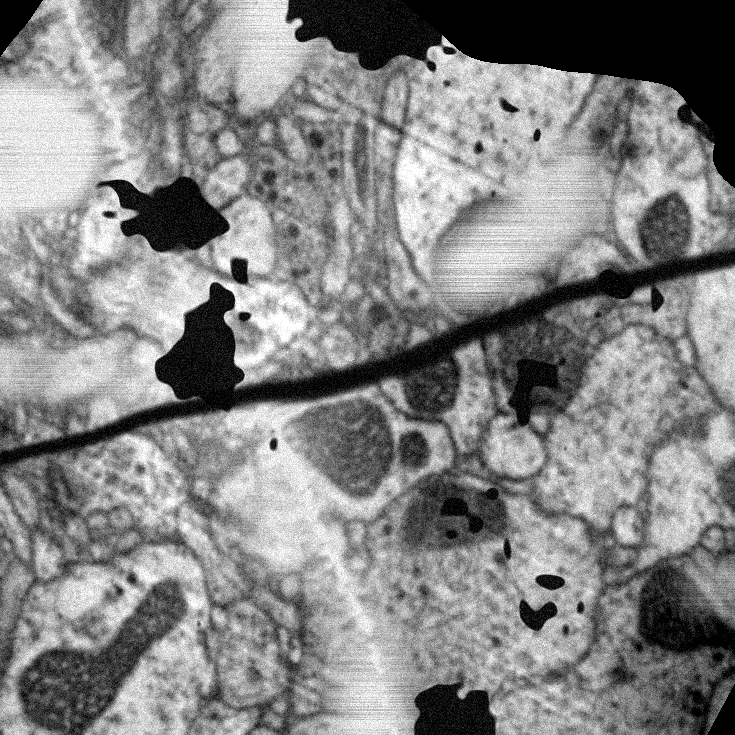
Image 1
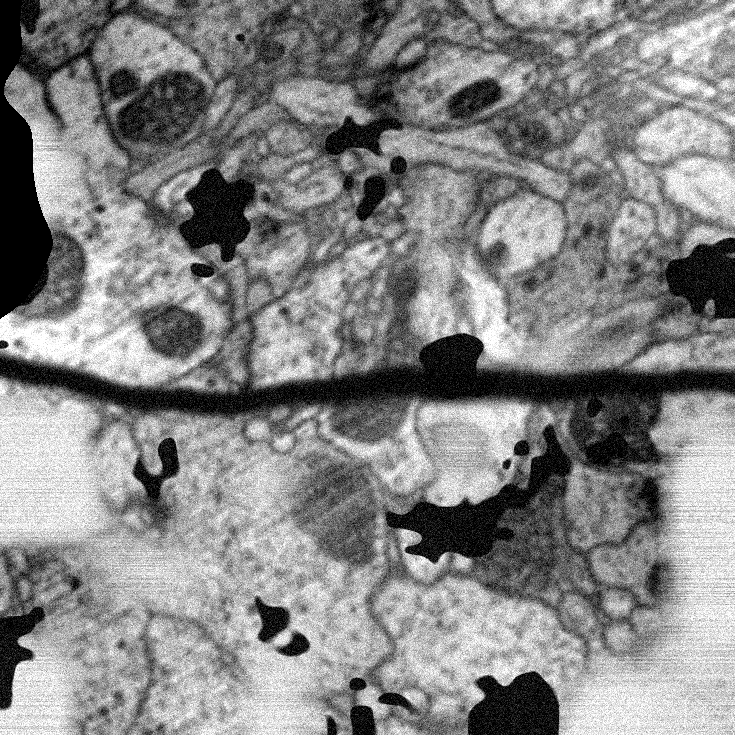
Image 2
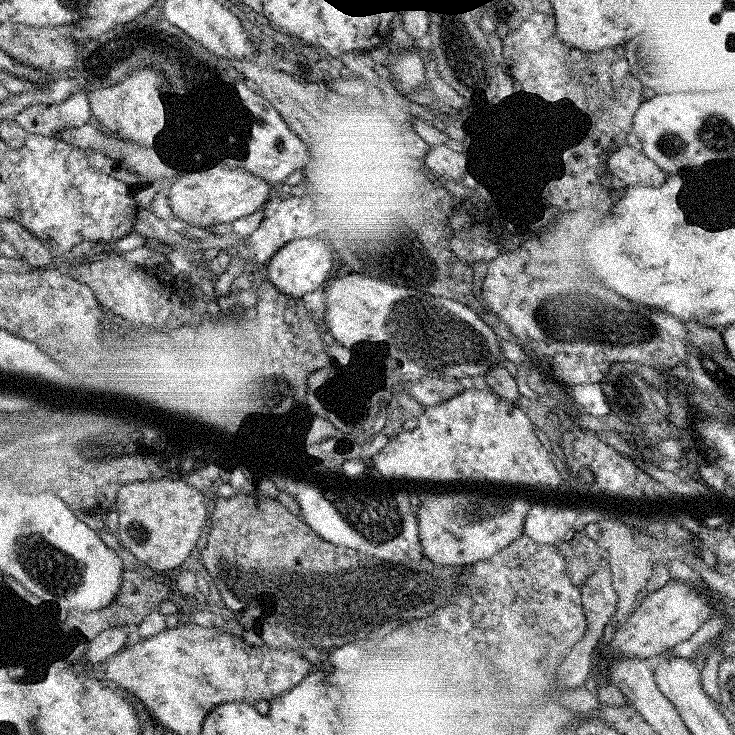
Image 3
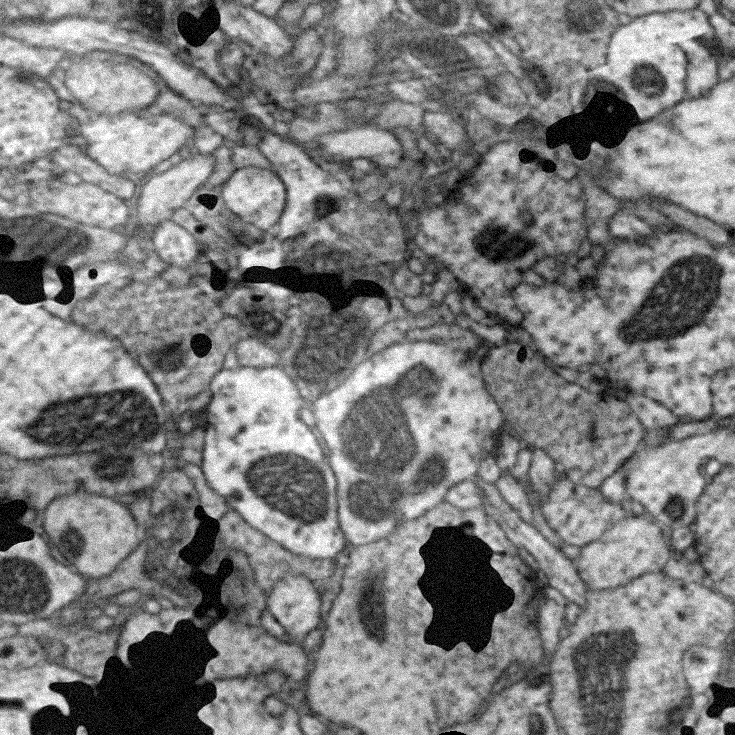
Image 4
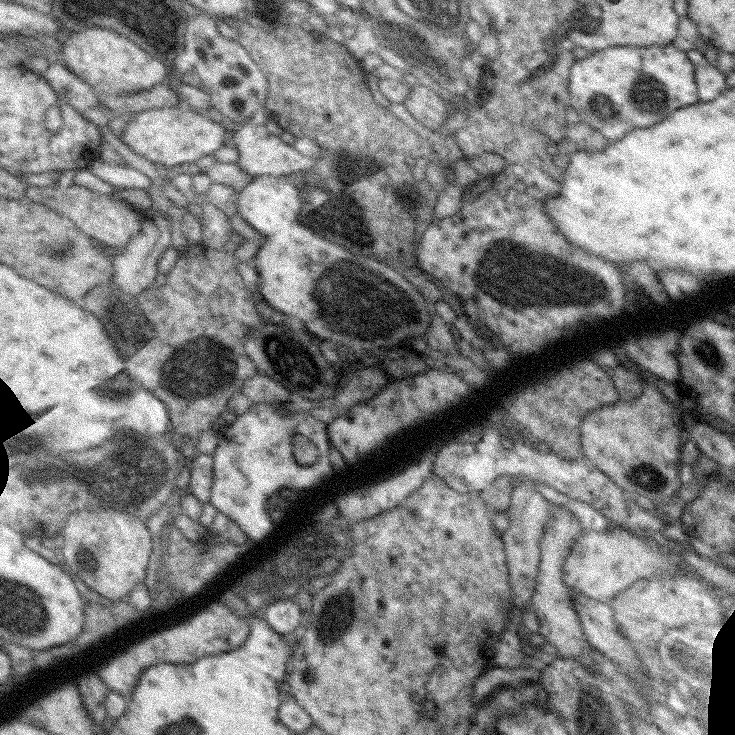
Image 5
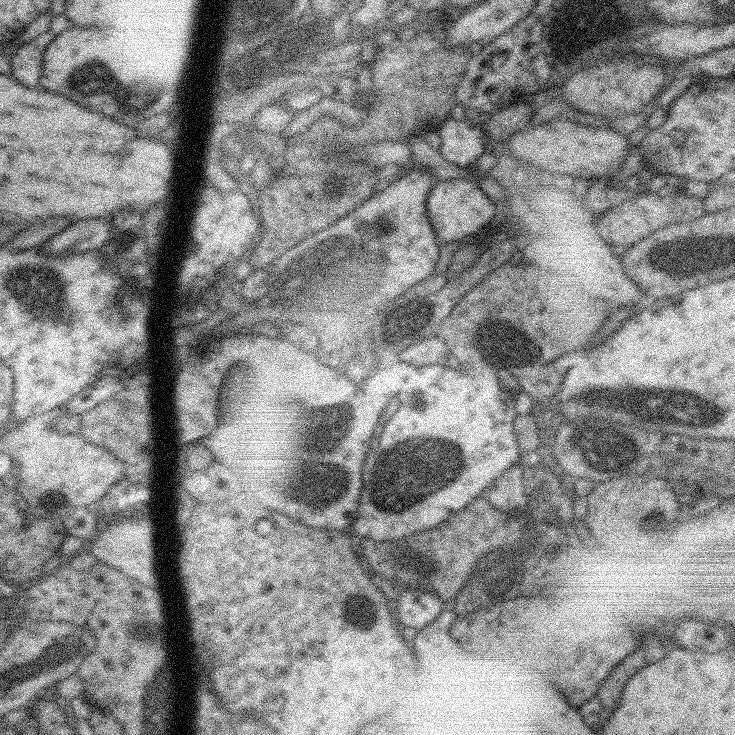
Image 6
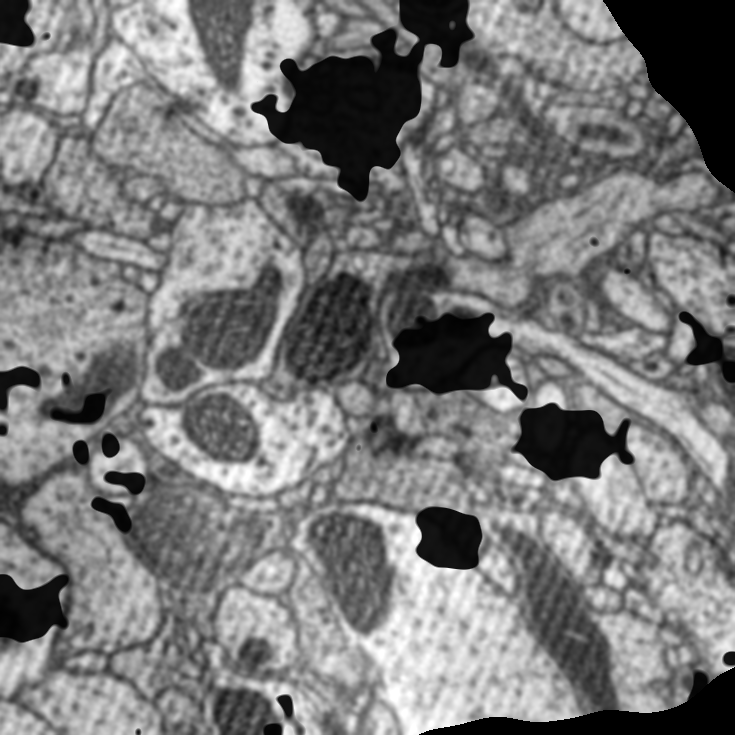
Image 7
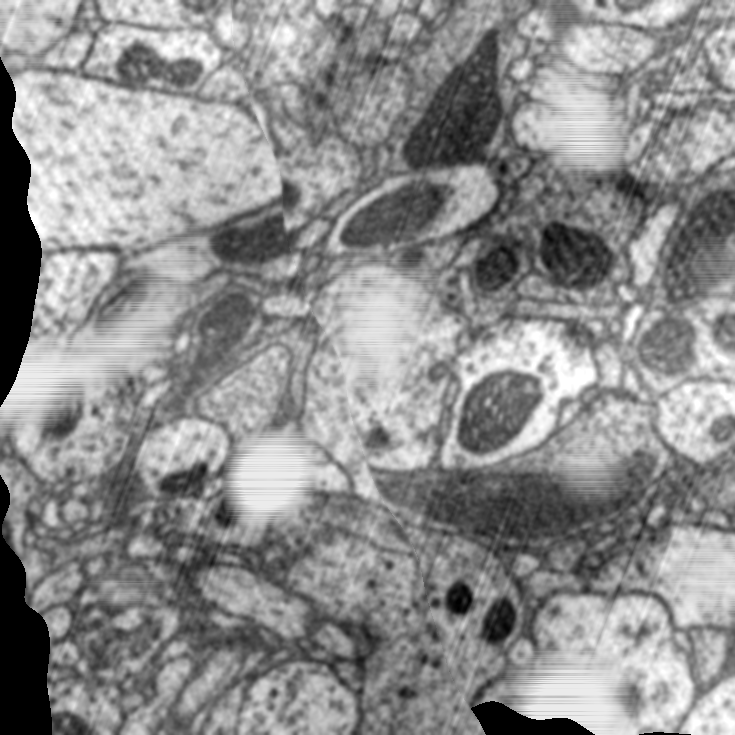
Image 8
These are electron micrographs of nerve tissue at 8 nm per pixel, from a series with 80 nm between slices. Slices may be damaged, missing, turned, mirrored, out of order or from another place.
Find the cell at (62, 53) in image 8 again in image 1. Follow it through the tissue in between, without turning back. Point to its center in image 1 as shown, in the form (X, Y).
(110, 660)

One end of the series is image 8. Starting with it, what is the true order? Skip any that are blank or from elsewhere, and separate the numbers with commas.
8, 3, 5, 6, 4, 7, 1, 2

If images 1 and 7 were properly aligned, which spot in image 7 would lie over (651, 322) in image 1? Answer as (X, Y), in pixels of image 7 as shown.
(146, 644)

